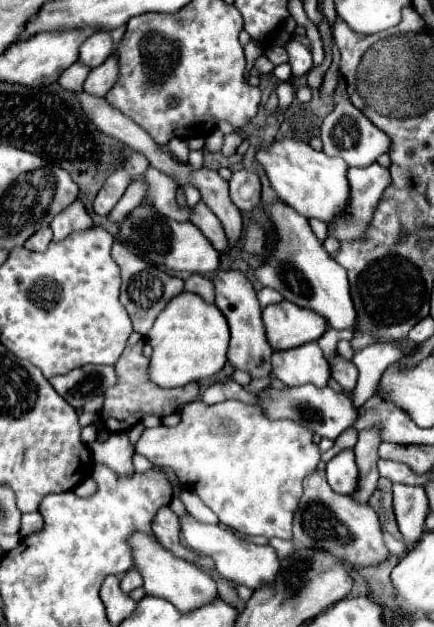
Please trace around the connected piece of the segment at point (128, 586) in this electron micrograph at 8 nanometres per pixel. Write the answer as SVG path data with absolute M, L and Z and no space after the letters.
M131 568L129 572L125 572L125 576L123 576L123 580L121 580L121 588L129 594L131 590L135 590L135 588L139 588L143 585L143 580L141 575L135 568Z

